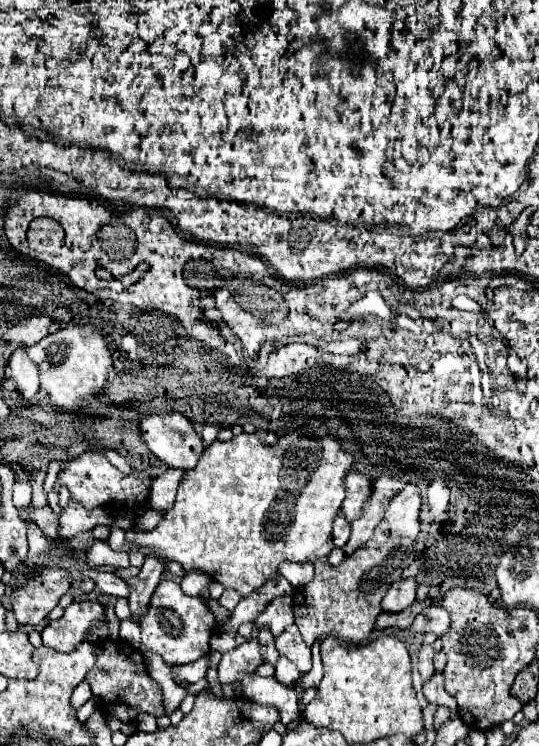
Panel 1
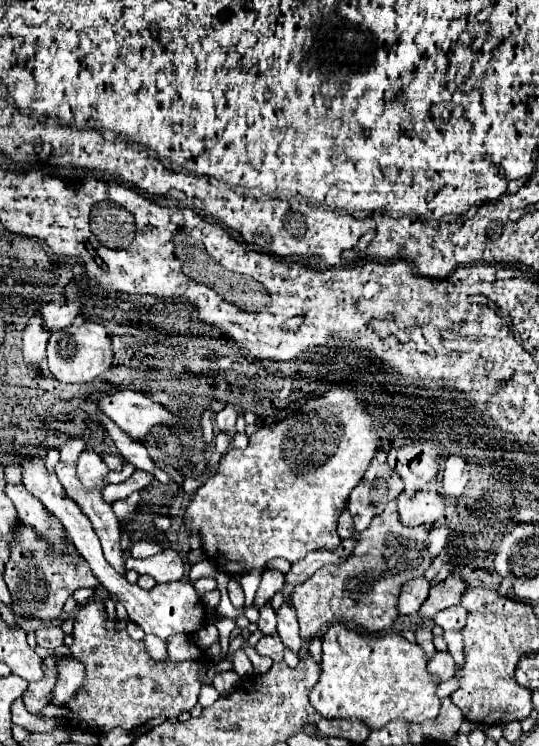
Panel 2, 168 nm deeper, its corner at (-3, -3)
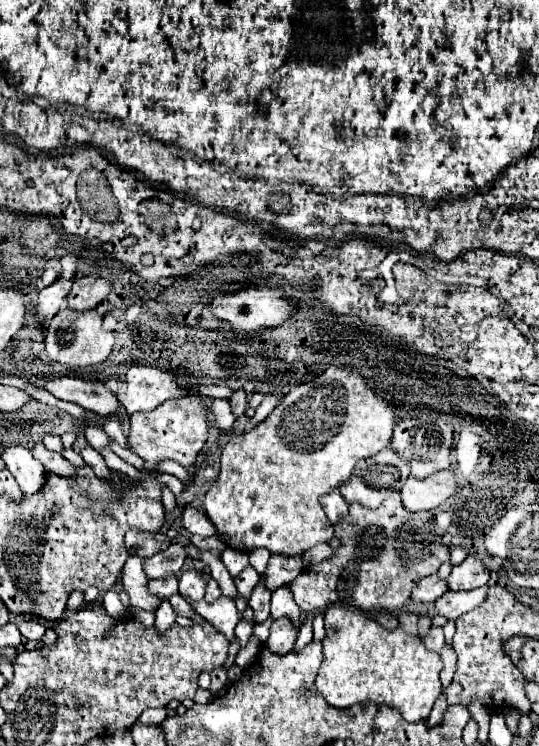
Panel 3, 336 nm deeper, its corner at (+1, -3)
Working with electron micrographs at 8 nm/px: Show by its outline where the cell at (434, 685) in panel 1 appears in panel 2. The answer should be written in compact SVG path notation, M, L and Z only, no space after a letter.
M437 652L429 660L427 666L429 666L431 674L435 674L441 680L449 680L453 676L453 672L455 672L455 662L453 662L453 656L449 652Z

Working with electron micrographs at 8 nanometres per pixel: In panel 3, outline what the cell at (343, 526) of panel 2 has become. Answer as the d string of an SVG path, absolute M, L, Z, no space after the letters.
M333 490L327 496L321 496L321 506L323 506L327 518L331 520L331 524L337 524L337 520L343 520L349 512L349 504L343 500L339 490Z

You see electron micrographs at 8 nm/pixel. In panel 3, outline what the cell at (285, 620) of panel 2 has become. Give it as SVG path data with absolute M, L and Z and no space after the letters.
M281 586L273 592L273 598L271 598L271 618L273 620L281 620L281 618L287 618L291 620L295 626L299 622L303 622L301 618L301 610L297 608L293 596L291 596L291 590L287 586Z

